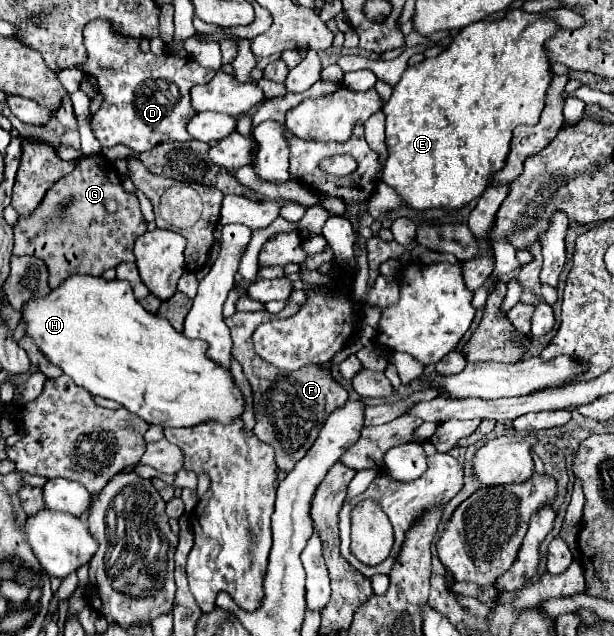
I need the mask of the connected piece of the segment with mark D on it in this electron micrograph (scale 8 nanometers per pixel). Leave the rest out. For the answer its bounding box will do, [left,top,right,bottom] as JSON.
[79,20,215,152]

